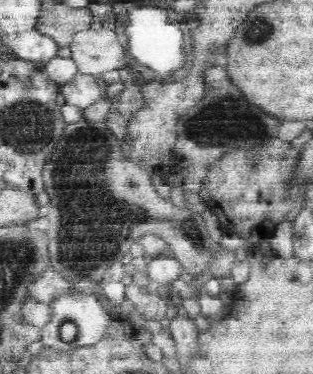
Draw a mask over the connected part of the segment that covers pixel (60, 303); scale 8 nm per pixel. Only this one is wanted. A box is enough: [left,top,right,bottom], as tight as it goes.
[41,288,111,352]

